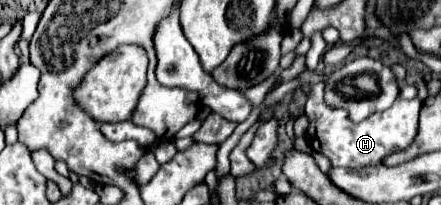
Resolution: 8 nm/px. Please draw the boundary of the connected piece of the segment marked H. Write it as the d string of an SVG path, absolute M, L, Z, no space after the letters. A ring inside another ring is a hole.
M312 85L312 93L306 101L306 115L310 119L310 125L306 129L306 141L312 149L322 153L330 159L332 167L366 167L366 165L378 165L382 159L394 151L406 149L416 133L418 133L418 111L422 107L422 101L416 99L398 99L390 109L370 115L368 119L354 123L346 119L344 109L330 107L324 101L324 85Z

